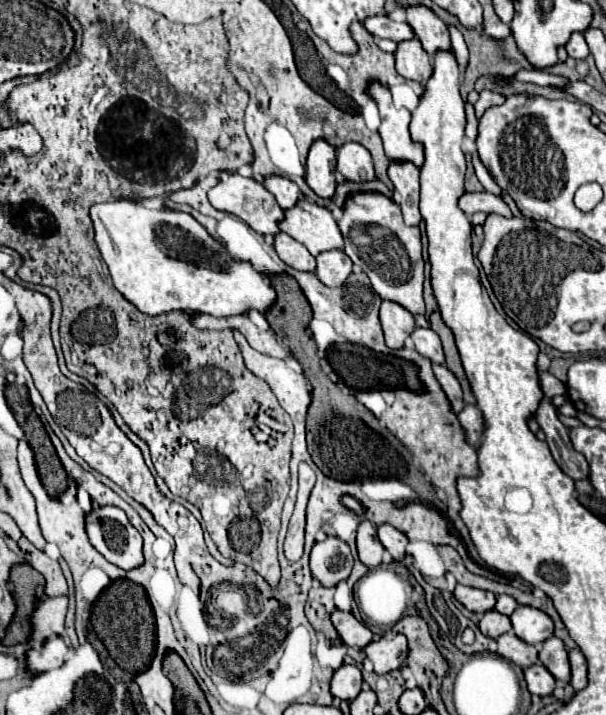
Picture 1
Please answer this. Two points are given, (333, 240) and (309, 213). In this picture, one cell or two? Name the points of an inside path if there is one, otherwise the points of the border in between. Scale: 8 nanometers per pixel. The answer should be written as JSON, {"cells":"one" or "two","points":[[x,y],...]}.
{"cells":"one","points":[[316,230]]}

